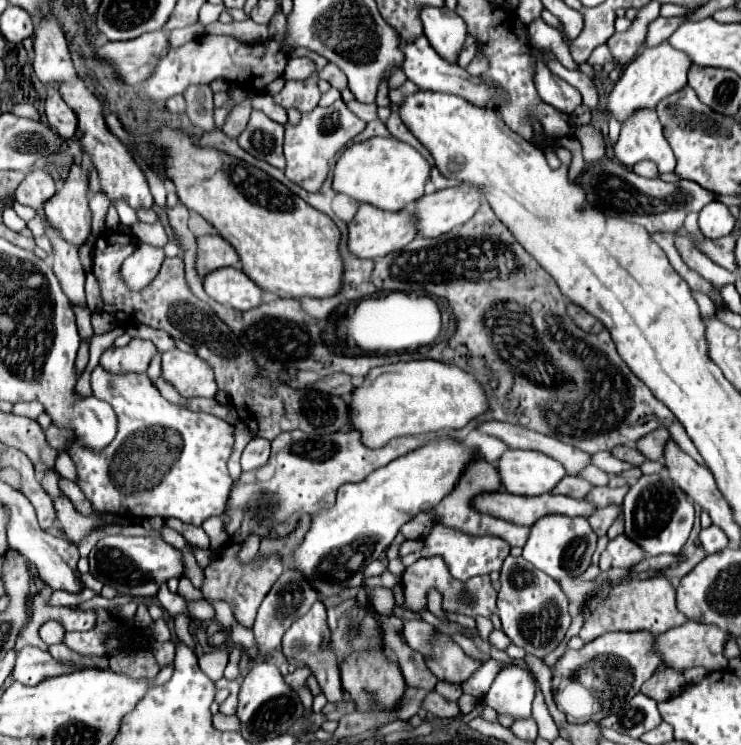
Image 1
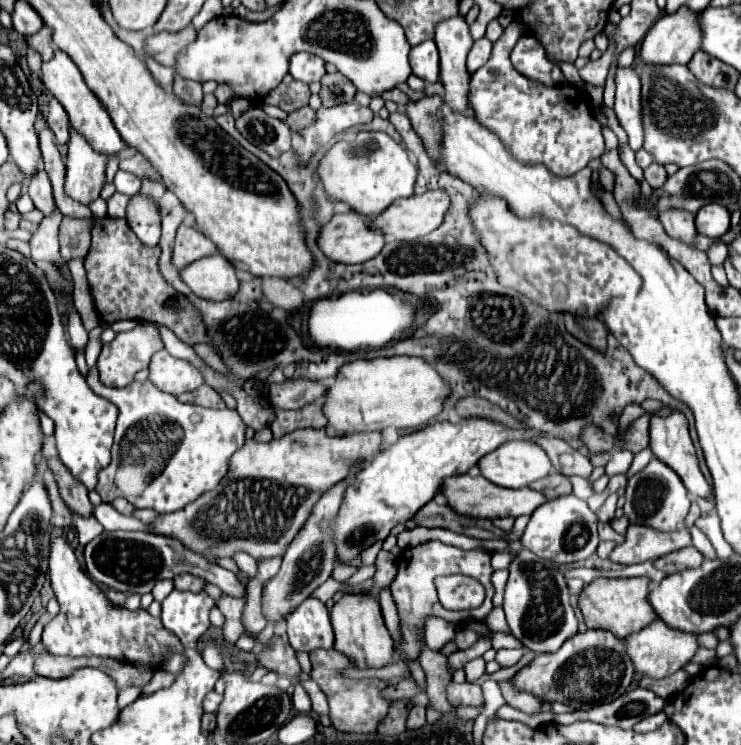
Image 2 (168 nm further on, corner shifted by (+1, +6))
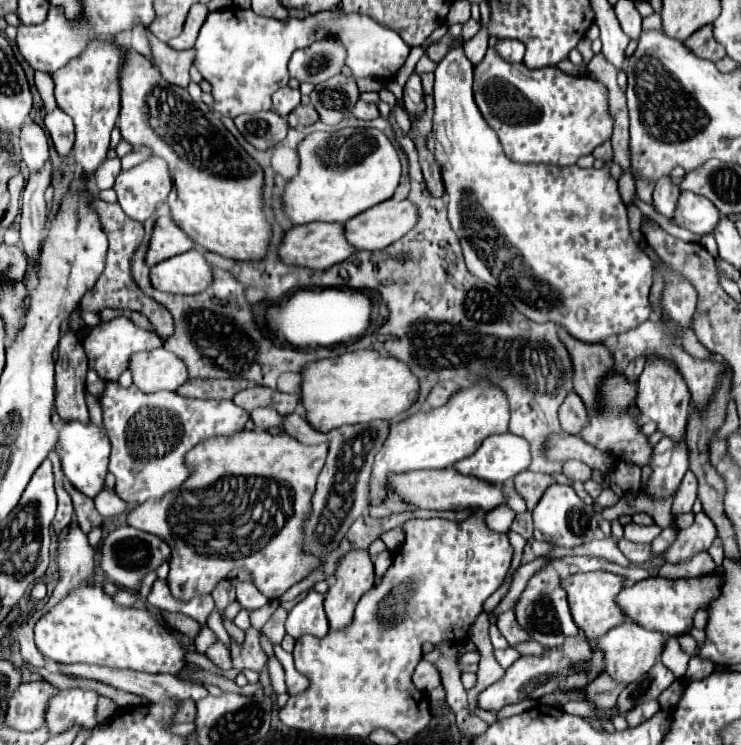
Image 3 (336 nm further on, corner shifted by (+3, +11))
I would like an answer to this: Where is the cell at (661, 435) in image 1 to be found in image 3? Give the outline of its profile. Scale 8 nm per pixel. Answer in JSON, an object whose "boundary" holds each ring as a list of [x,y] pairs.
{"boundary":[[[558,328],[560,340],[566,344],[574,364],[574,390],[586,404],[586,408],[598,408],[598,384],[602,376],[610,374],[614,368],[612,352],[604,344],[586,344],[572,338],[564,328]]]}

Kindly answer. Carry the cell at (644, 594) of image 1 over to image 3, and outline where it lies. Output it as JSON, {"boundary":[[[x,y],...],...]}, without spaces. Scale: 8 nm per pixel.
{"boundary":[[[578,572],[562,580],[562,588],[568,594],[570,612],[574,614],[572,618],[578,624],[578,628],[586,634],[588,640],[596,640],[604,636],[608,630],[612,630],[614,626],[624,622],[624,614],[614,602],[616,594],[622,590],[622,582],[624,582],[622,576],[616,576],[610,572],[588,572],[588,574]]]}

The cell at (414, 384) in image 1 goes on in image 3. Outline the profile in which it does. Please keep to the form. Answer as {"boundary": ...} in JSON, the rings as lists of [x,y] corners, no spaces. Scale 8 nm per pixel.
{"boundary":[[[376,350],[344,352],[338,358],[308,362],[300,374],[302,408],[306,412],[306,420],[318,432],[330,432],[344,424],[392,420],[396,414],[410,408],[418,396],[418,380],[410,368]]]}

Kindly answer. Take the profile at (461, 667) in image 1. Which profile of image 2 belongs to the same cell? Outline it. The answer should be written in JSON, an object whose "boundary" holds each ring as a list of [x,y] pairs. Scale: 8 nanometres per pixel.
{"boundary":[[[482,657],[468,661],[468,663],[464,665],[464,671],[466,671],[466,679],[472,683],[472,681],[476,681],[478,677],[482,677],[482,675],[484,675],[484,665],[486,665],[486,661],[484,661]]]}

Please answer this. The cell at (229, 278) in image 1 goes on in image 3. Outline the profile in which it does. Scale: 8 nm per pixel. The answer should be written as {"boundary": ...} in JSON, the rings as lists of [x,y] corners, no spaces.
{"boundary":[[[198,250],[162,260],[150,268],[150,284],[160,292],[170,294],[198,294],[212,282],[212,268]]]}

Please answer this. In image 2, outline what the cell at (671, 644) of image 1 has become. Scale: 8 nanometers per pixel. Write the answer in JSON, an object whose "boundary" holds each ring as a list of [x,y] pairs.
{"boundary":[[[654,621],[648,627],[644,627],[642,631],[632,633],[624,641],[626,641],[628,653],[634,661],[636,671],[644,673],[646,677],[654,677],[654,679],[662,679],[662,677],[676,673],[686,663],[690,663],[694,653],[700,649],[698,633],[682,633],[680,629],[672,629],[672,627],[664,625],[664,621]]]}

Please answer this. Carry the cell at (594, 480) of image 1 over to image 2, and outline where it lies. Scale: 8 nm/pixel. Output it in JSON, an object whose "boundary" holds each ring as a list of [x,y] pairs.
{"boundary":[[[462,419],[458,425],[448,421],[434,423],[424,427],[422,431],[402,435],[398,443],[384,449],[376,455],[348,485],[344,491],[344,501],[336,513],[336,517],[324,521],[320,525],[322,531],[330,531],[336,547],[336,563],[350,563],[364,549],[372,547],[376,541],[382,541],[390,535],[392,527],[406,523],[412,519],[428,501],[432,501],[442,491],[442,481],[454,475],[464,475],[470,467],[474,467],[484,455],[494,451],[498,445],[510,439],[526,439],[536,441],[550,457],[554,469],[562,475],[580,475],[590,477],[594,465],[590,459],[572,449],[566,441],[556,437],[538,437],[536,431],[510,431],[486,419]]]}

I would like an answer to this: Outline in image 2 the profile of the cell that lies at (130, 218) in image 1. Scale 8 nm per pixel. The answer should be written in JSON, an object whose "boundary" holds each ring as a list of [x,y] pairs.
{"boundary":[[[118,171],[114,177],[114,187],[118,193],[124,193],[128,197],[134,197],[140,191],[140,179],[134,173]]]}

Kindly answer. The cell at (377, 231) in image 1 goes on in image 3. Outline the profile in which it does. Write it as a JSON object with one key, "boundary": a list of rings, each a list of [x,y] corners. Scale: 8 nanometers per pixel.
{"boundary":[[[310,222],[304,226],[292,226],[278,246],[278,256],[284,264],[298,264],[304,268],[314,270],[328,270],[330,266],[346,260],[354,248],[346,242],[344,230],[340,224],[328,224],[328,222]]]}

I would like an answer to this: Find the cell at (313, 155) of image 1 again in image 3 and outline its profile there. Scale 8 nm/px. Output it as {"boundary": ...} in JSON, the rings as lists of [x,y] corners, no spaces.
{"boundary":[[[358,100],[358,102],[356,102],[352,114],[354,114],[356,118],[360,118],[360,120],[374,120],[374,118],[380,116],[376,104],[366,104],[364,100]]]}

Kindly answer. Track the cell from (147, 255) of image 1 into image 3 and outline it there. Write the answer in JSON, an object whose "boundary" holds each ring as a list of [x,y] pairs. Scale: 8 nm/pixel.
{"boundary":[[[152,156],[130,170],[120,170],[112,188],[122,210],[130,218],[144,222],[162,202],[166,202],[172,190],[172,176],[166,162]]]}

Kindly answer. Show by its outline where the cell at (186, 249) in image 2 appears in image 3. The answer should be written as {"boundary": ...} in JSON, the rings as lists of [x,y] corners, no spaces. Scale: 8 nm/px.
{"boundary":[[[158,216],[152,228],[152,238],[148,244],[146,254],[146,266],[154,266],[166,258],[172,258],[176,254],[182,254],[186,250],[192,250],[194,244],[182,230],[172,222],[170,216]]]}

